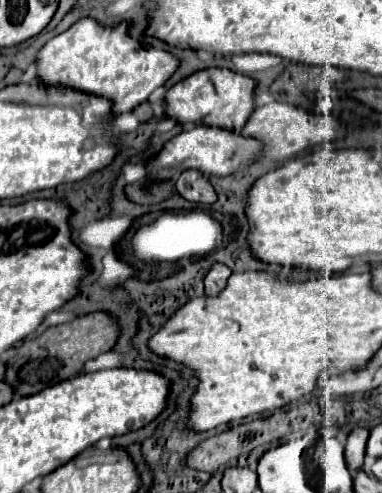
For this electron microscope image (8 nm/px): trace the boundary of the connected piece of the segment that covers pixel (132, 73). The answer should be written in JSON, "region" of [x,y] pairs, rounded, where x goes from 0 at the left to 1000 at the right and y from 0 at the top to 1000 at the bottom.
{"region":[[[223,32],[181,61],[128,81],[97,110],[102,158],[139,170],[181,170],[217,187],[275,195],[296,207],[296,227],[322,231],[380,207],[390,191],[427,174],[474,122],[421,97],[374,97],[364,77],[338,69],[343,41],[322,41],[301,53],[270,53],[259,41]]]}

